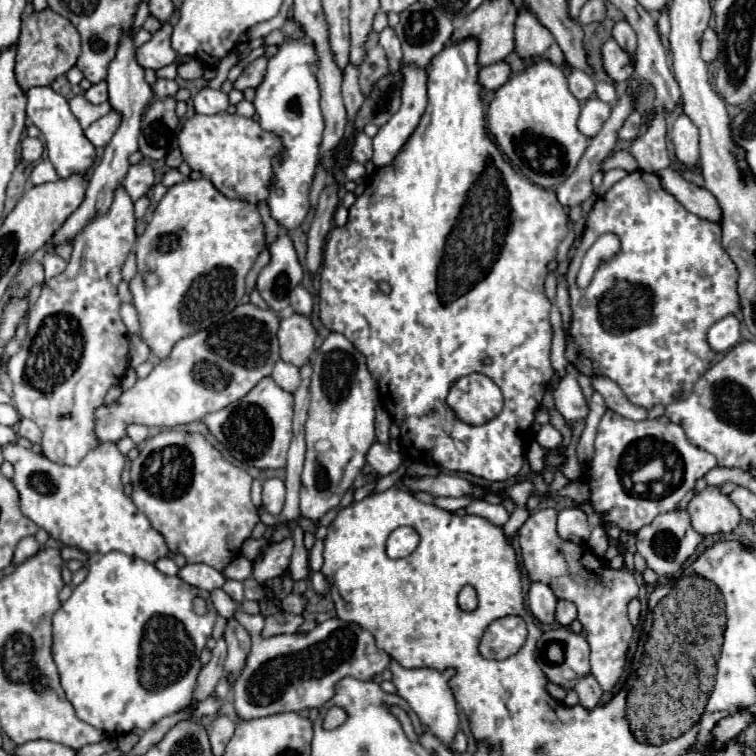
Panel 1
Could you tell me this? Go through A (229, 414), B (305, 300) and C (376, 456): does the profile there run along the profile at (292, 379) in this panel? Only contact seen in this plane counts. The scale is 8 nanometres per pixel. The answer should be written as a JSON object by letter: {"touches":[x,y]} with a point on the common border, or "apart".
{"A":{"touches":[279,385]},"B":"apart","C":"apart"}

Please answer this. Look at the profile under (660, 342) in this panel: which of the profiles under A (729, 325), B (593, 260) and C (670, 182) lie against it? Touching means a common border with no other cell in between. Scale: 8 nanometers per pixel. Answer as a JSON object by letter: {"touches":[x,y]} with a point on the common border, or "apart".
{"A":{"touches":[711,326]},"B":{"touches":[602,263]},"C":{"touches":[681,203]}}

